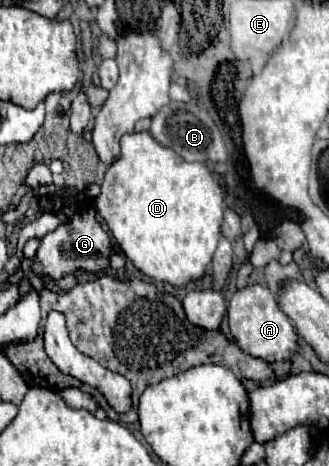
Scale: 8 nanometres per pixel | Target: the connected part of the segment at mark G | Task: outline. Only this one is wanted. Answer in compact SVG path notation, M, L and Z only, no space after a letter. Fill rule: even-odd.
M80 211L80 213L76 213L74 219L60 223L54 231L46 233L40 239L40 247L34 257L34 269L36 269L38 277L42 277L42 279L50 277L52 281L58 281L64 275L74 273L78 269L82 269L86 273L100 273L102 269L106 269L110 265L112 251L114 251L112 239L110 239L108 231L102 227L102 223L96 221L96 213Z

